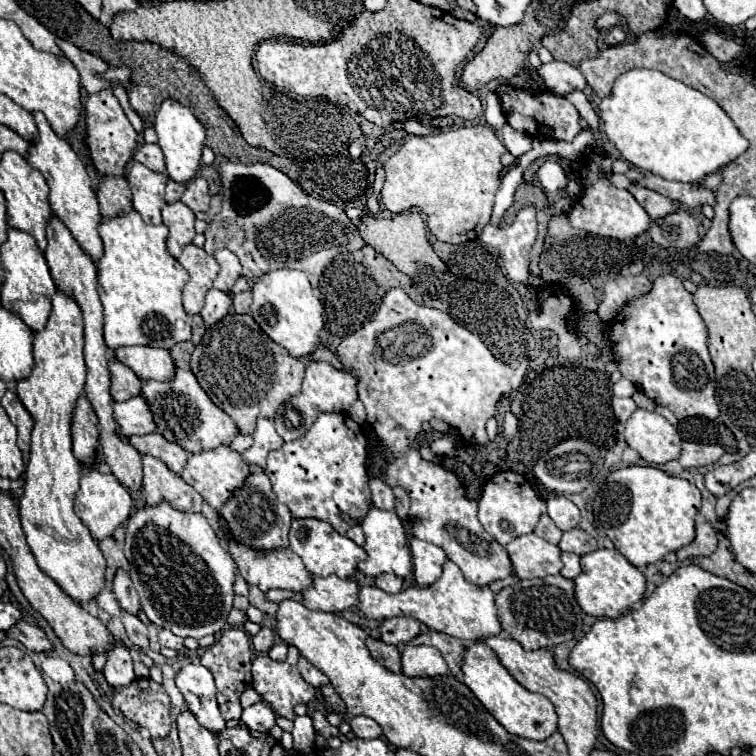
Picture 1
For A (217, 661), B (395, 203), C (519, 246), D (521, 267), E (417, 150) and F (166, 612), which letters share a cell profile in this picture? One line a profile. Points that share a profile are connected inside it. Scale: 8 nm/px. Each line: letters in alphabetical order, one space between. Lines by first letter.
A
B E
C D
F

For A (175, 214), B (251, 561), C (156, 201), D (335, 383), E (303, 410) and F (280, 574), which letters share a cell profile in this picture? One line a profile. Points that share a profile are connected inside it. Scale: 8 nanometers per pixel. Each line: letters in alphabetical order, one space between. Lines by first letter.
A
B F
C
D E

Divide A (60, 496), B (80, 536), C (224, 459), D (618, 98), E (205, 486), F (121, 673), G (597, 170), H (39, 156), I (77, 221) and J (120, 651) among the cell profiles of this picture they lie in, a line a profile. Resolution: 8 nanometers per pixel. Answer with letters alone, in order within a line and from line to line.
A B
C E
D
F J
G
H I

